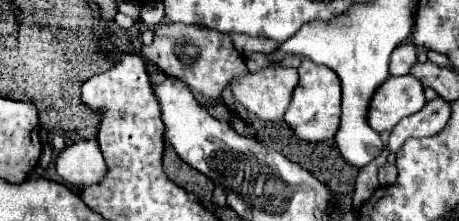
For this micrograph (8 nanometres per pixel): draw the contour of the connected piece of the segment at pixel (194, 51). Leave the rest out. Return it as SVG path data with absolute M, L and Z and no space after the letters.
M163 19L163 23L155 29L155 41L151 45L141 47L141 55L153 61L167 75L181 79L193 91L211 101L217 101L221 97L221 93L229 87L233 77L249 73L243 55L233 47L227 35L199 25L171 23L167 19Z

